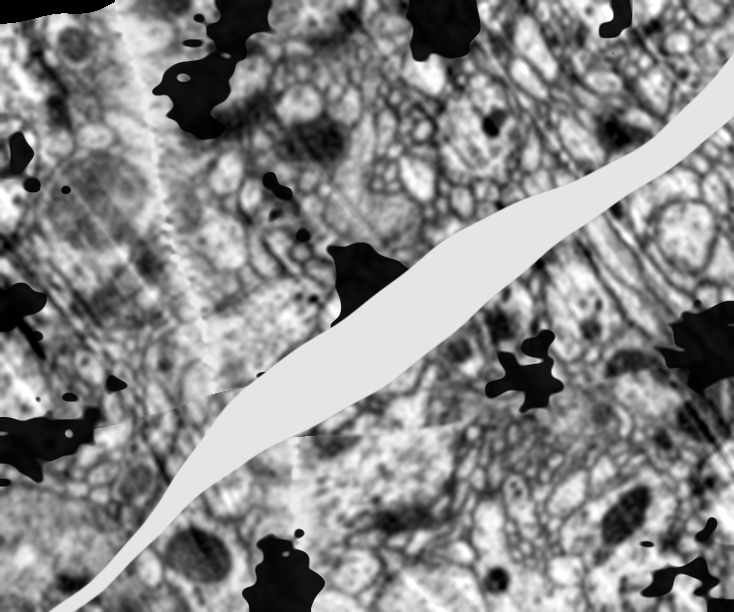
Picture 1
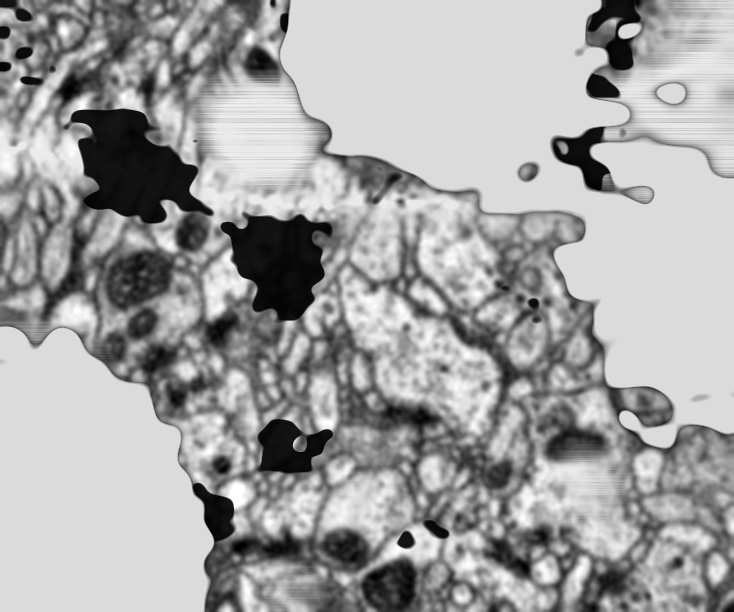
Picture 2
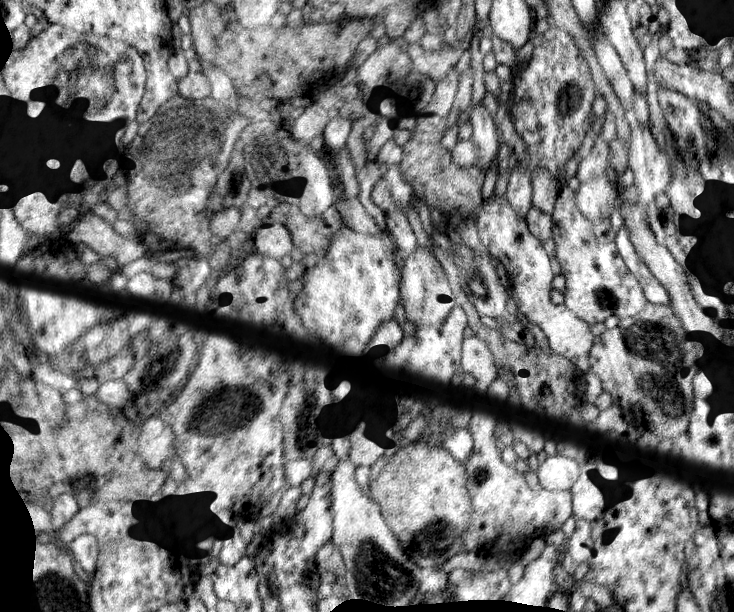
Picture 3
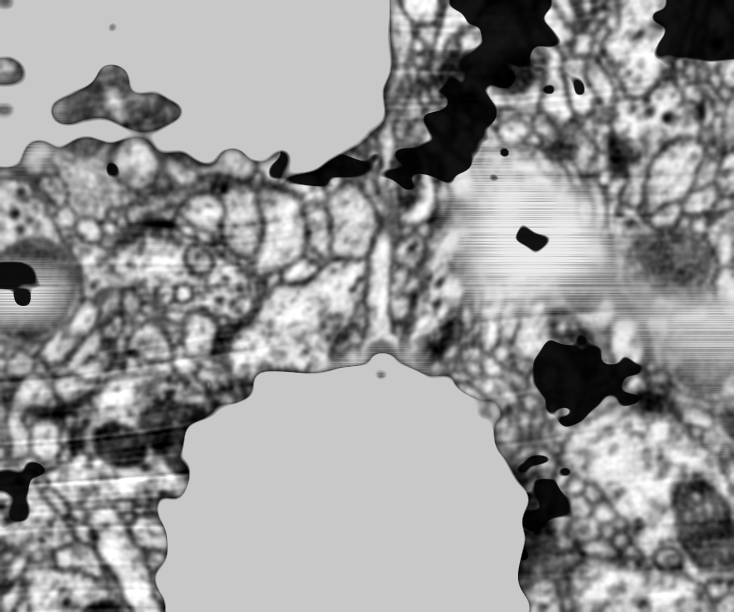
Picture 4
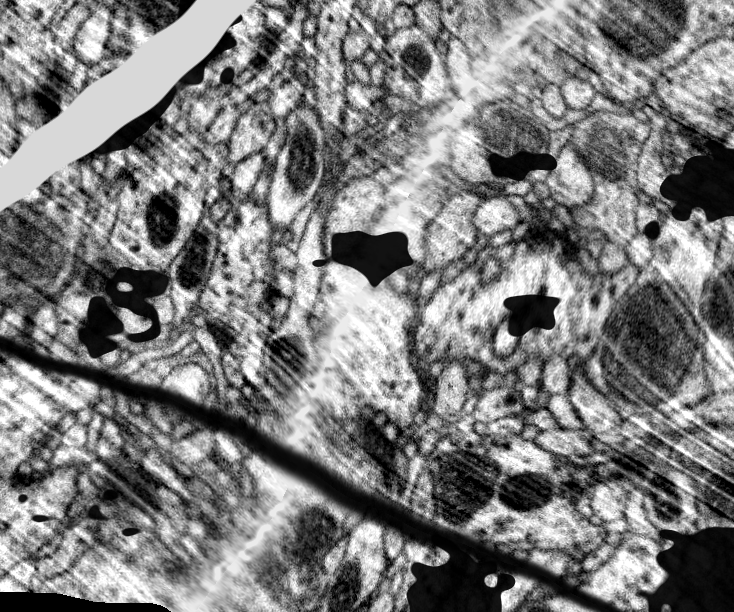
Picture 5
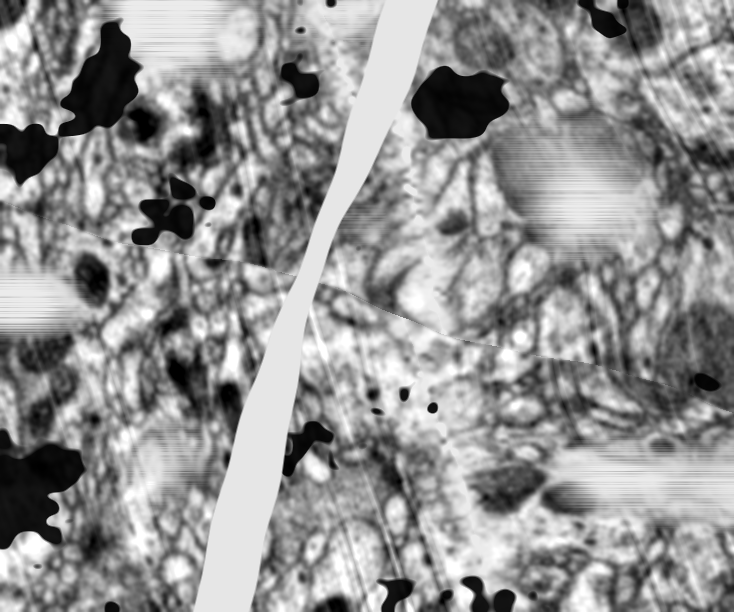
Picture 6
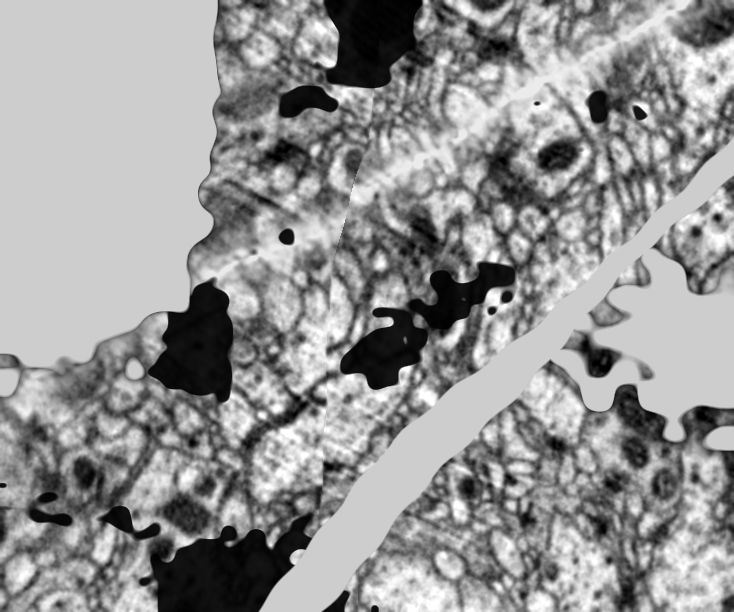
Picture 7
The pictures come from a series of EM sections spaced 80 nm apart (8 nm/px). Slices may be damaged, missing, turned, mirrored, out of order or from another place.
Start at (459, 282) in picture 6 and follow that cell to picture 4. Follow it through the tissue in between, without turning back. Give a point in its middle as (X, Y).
(242, 232)

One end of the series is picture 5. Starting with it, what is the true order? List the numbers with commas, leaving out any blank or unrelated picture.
5, 4, 6, 7, 2, 3, 1

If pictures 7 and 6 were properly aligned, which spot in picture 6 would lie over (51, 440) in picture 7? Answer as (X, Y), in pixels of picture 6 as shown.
(694, 427)

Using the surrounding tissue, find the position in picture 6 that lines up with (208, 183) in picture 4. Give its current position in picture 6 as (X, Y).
(523, 235)

